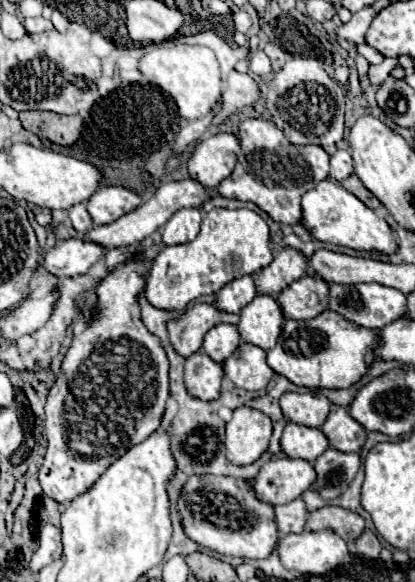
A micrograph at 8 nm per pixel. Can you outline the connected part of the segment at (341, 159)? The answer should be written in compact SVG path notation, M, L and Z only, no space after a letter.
M340 149L330 157L330 179L344 181L348 175L352 175L352 169L354 169L354 161L348 151Z

